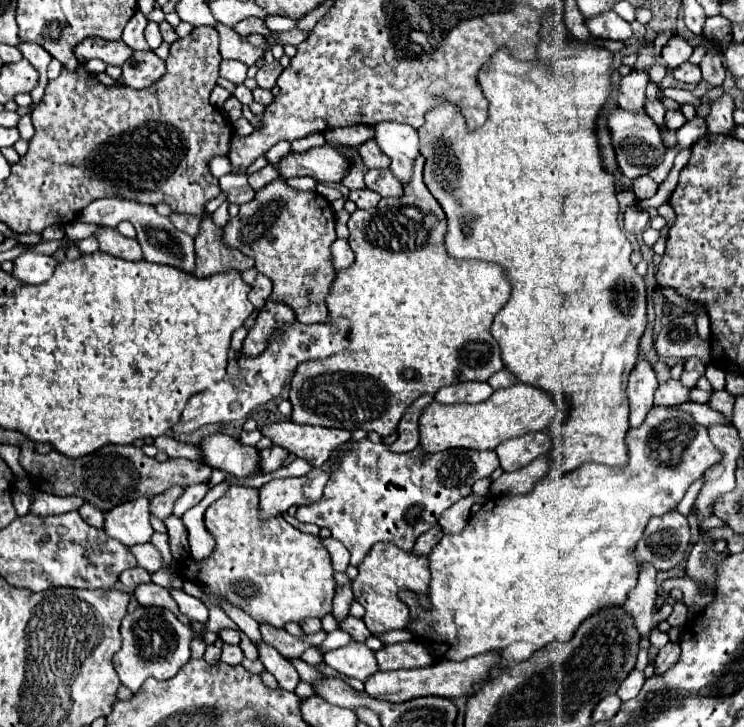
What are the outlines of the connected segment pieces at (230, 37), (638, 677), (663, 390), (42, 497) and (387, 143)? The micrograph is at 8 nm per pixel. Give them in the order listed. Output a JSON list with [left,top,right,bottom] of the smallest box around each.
[[216,24,264,66],[616,670,646,702],[654,380,690,406],[30,490,84,516],[376,122,418,184]]

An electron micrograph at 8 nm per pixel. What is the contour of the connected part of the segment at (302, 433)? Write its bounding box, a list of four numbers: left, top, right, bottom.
[262,422,350,466]

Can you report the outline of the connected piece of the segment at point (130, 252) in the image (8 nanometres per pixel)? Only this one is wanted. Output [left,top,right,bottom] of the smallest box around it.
[96,228,144,260]

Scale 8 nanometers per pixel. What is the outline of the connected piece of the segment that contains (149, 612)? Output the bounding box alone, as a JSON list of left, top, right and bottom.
[114,606,192,692]

